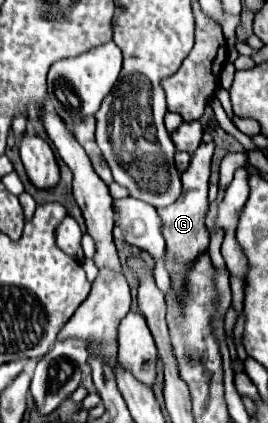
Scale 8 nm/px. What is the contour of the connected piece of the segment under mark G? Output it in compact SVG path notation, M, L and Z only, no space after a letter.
M214 142L200 144L194 152L188 170L182 174L182 194L180 198L166 208L158 208L158 216L162 220L162 236L168 246L166 254L166 268L168 272L188 270L190 262L208 248L208 232L204 226L204 218L208 212L208 178L210 178L210 160L214 154Z

